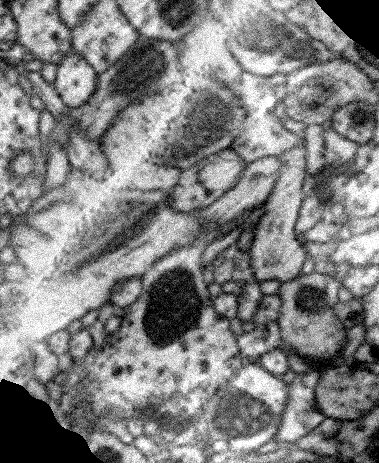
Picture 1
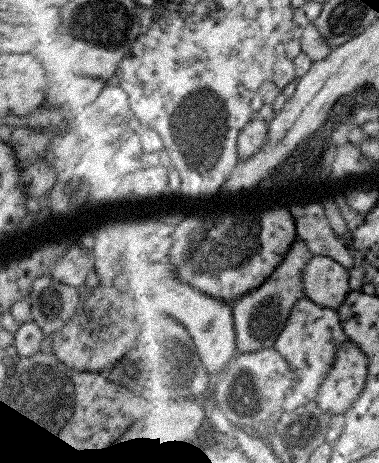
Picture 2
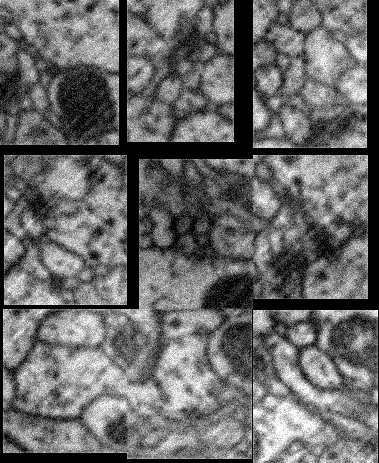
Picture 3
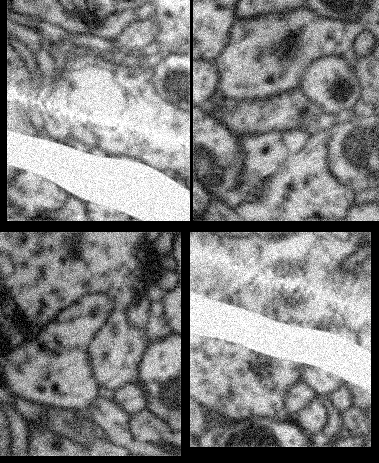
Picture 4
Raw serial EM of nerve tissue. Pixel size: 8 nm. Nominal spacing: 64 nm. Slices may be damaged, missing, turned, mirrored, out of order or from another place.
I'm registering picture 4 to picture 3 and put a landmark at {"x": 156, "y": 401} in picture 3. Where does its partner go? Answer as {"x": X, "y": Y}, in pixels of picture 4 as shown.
{"x": 89, "y": 2}

